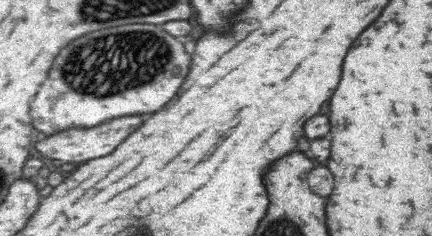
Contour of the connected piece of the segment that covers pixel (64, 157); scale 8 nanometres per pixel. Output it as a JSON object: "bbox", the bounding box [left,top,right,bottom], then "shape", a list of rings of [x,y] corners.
{"bbox":[36,115,146,163],"shape":[[[132,115],[108,121],[108,125],[98,125],[94,128],[70,128],[63,132],[55,132],[46,136],[36,144],[38,153],[46,159],[58,159],[65,163],[83,163],[97,157],[112,153],[124,139],[143,124],[146,115]]]}

